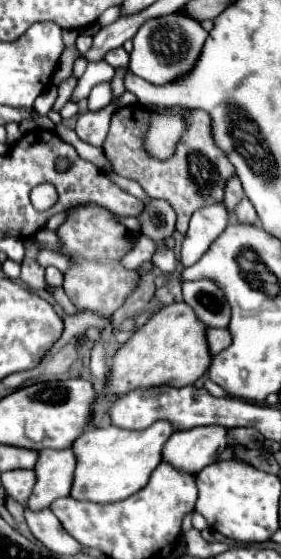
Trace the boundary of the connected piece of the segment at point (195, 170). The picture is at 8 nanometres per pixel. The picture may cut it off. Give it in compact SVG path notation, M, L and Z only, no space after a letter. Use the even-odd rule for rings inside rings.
M126 106L120 112L114 112L110 132L102 144L106 158L112 162L114 170L130 180L136 180L152 198L162 198L170 202L176 212L176 230L186 234L190 216L210 204L220 204L224 200L224 186L228 176L234 176L234 166L226 158L226 154L218 148L212 138L212 118L202 110L190 112L190 128L178 144L178 152L166 160L150 160L142 148L142 132L146 132L146 110L140 106ZM220 152L222 152L222 168L220 168Z

